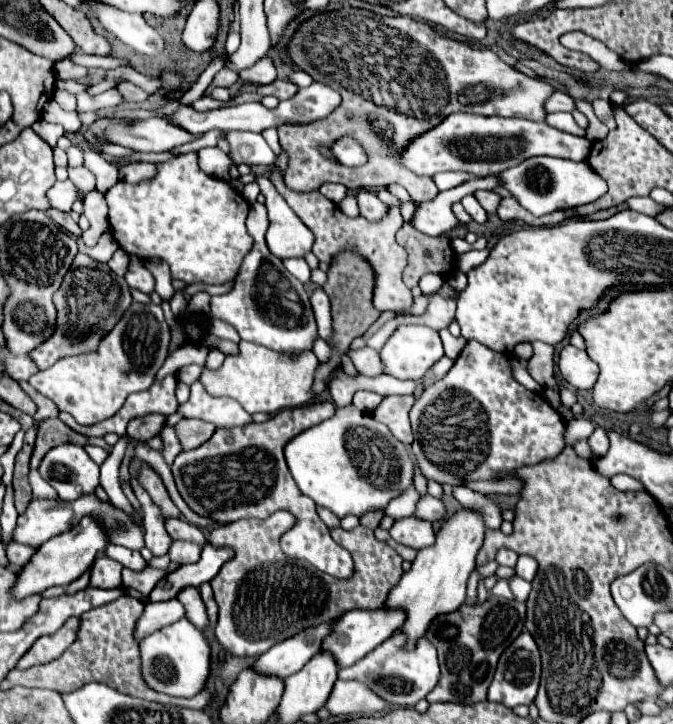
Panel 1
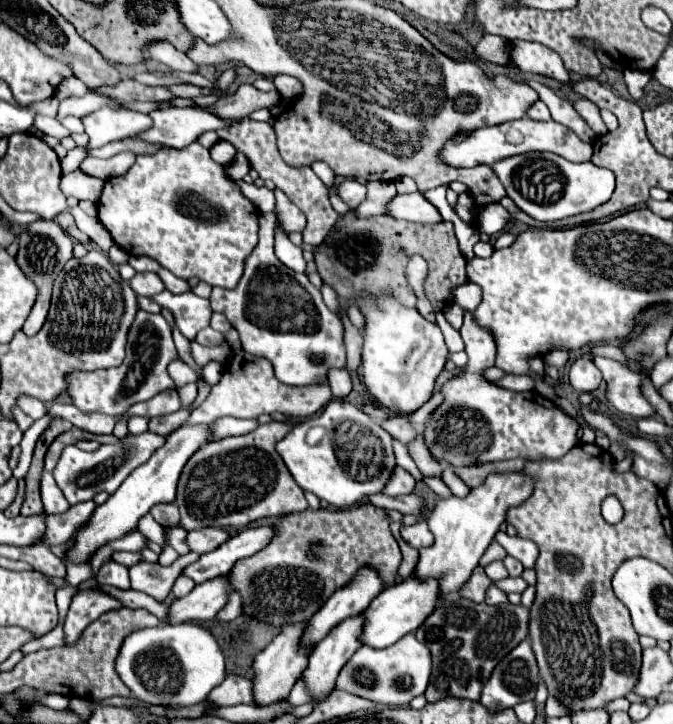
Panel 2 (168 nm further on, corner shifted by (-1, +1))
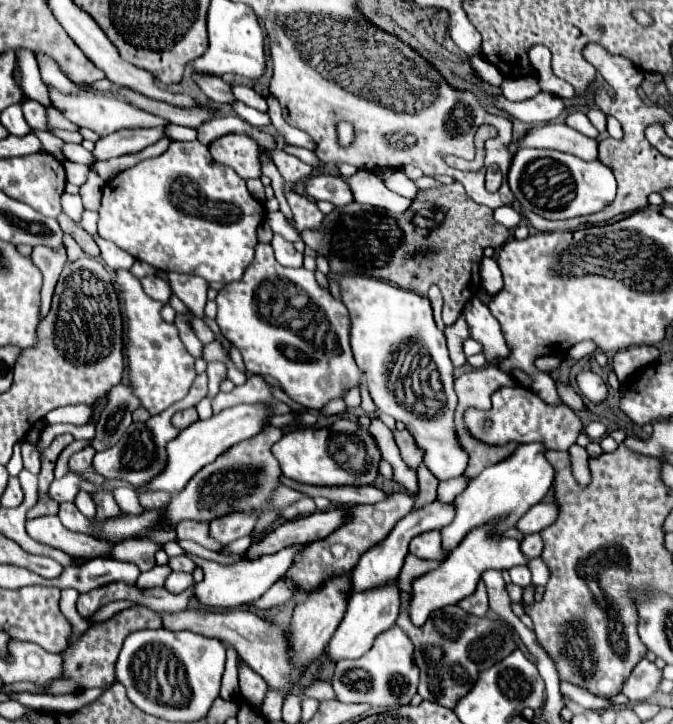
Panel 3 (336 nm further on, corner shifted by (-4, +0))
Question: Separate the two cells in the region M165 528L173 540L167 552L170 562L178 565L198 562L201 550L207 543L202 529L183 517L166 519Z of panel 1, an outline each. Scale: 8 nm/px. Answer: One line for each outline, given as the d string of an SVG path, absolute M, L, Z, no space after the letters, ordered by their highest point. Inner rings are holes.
M183 517L170 518L165 520L165 528L170 539L173 541L187 541L197 543L198 546L205 546L206 536L201 528L195 524L190 524Z
M172 541L168 549L167 555L170 557L171 563L178 565L191 564L198 562L203 547L197 543L187 541Z

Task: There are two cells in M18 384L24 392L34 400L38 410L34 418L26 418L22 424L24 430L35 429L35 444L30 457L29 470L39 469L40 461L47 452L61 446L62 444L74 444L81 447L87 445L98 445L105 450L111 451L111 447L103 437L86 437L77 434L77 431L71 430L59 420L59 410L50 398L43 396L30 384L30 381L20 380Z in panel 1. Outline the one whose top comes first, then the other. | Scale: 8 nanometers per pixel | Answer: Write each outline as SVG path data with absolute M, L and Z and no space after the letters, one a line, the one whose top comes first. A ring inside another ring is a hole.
M20 380L18 384L21 388L23 388L24 392L34 400L36 406L38 406L38 410L34 416L35 421L46 419L48 417L56 418L59 417L59 410L56 407L54 402L51 402L50 398L47 396L43 396L30 384L30 381Z
M59 417L35 421L35 418L26 418L26 422L21 426L24 430L35 429L35 444L30 457L29 470L39 469L40 461L47 452L61 446L62 444L74 444L81 447L87 445L98 445L105 450L111 451L111 447L103 437L86 437L77 434L77 431L63 424Z

